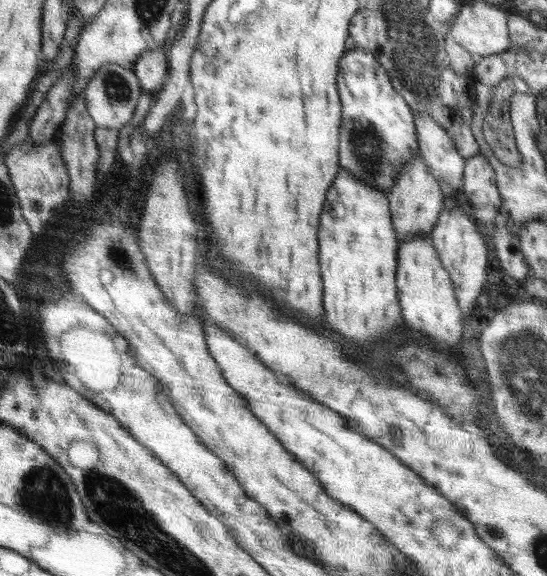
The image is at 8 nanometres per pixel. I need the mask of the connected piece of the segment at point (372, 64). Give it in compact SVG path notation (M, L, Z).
M354 48L340 57L337 87L341 102L340 168L388 195L404 164L420 152L413 110L390 84L376 56L364 48Z

